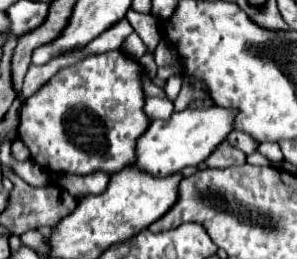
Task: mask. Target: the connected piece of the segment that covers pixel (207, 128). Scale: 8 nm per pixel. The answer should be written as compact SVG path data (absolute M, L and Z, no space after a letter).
M210 106L206 110L182 110L174 112L168 120L152 120L148 130L138 138L134 168L152 176L170 176L186 166L202 164L212 150L232 132L232 110L220 110Z

